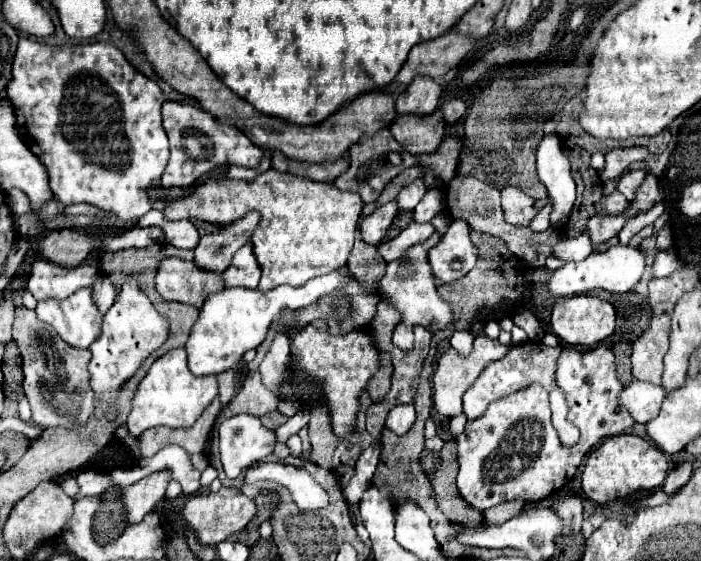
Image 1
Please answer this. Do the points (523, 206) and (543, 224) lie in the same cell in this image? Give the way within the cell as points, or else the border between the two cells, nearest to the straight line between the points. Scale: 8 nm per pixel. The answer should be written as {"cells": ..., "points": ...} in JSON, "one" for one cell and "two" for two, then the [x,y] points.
{"cells":"two","points":[[529,227],[531,220],[533,220],[533,218],[549,202]]}

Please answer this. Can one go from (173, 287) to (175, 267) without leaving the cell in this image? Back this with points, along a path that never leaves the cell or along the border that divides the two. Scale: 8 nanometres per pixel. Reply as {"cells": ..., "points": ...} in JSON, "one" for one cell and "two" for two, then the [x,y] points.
{"cells":"one","points":[[179,275]]}

